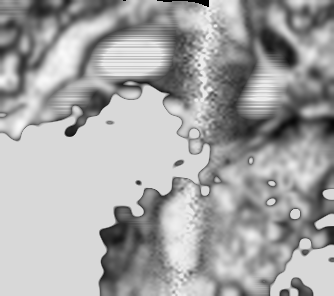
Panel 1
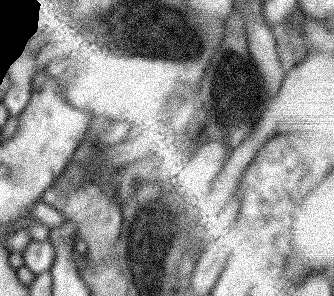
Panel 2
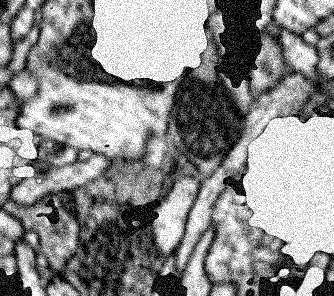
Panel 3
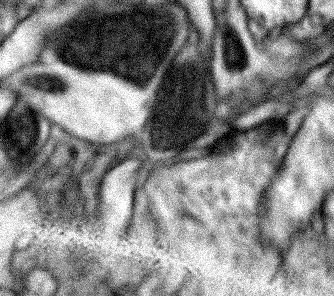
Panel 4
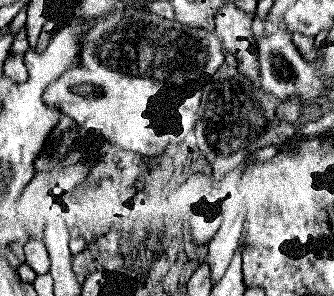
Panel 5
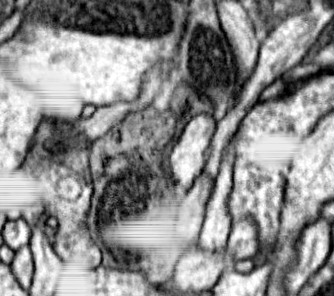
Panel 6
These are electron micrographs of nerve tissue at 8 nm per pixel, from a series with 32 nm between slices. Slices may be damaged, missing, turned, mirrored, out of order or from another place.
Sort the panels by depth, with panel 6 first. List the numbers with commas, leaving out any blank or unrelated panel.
6, 2, 3, 5, 4, 1

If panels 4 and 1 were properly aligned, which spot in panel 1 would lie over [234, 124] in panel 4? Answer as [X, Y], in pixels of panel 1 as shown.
[297, 112]

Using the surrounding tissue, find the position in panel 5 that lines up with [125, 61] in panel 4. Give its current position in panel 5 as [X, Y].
[162, 70]

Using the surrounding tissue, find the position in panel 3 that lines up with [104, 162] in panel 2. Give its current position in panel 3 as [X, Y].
[62, 178]

